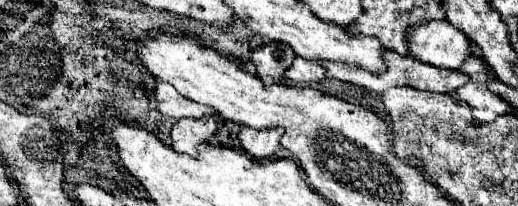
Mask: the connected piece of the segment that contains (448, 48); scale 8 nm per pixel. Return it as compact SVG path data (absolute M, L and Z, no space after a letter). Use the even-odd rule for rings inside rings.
M447 19L411 27L409 55L437 67L459 69L471 57L469 37Z

